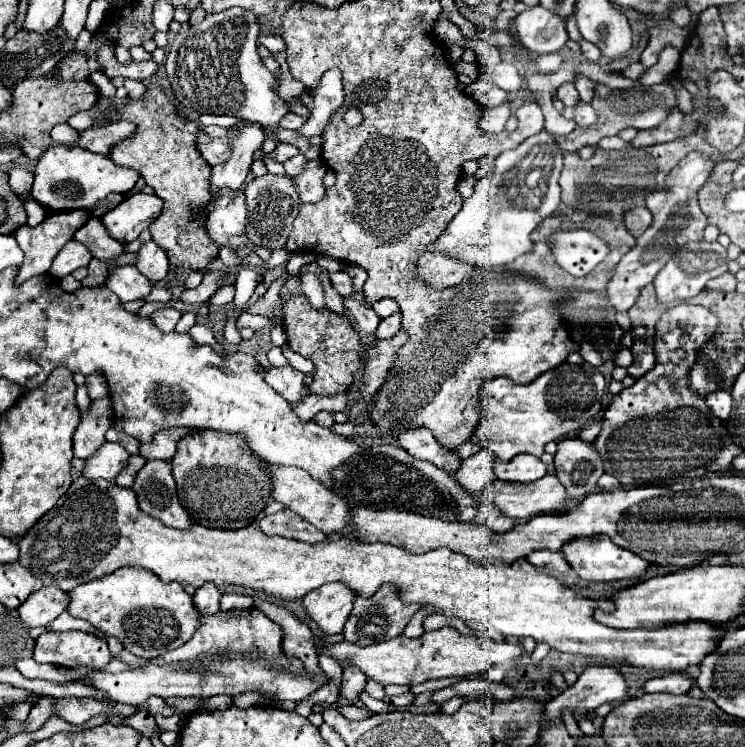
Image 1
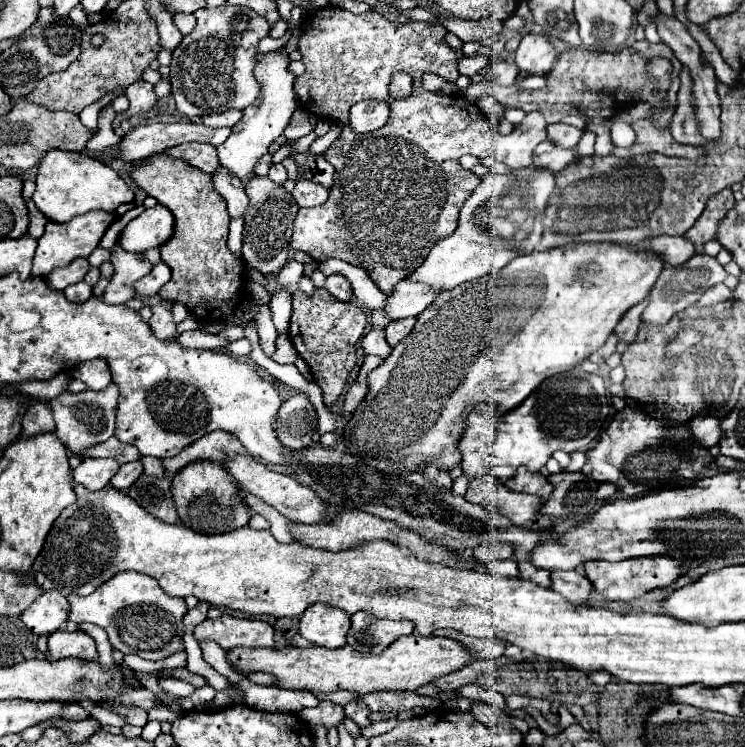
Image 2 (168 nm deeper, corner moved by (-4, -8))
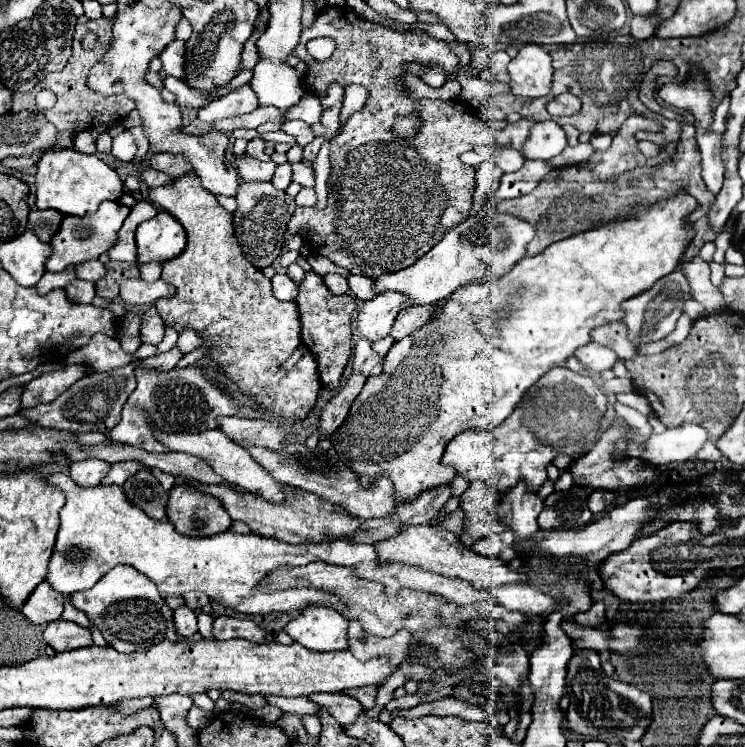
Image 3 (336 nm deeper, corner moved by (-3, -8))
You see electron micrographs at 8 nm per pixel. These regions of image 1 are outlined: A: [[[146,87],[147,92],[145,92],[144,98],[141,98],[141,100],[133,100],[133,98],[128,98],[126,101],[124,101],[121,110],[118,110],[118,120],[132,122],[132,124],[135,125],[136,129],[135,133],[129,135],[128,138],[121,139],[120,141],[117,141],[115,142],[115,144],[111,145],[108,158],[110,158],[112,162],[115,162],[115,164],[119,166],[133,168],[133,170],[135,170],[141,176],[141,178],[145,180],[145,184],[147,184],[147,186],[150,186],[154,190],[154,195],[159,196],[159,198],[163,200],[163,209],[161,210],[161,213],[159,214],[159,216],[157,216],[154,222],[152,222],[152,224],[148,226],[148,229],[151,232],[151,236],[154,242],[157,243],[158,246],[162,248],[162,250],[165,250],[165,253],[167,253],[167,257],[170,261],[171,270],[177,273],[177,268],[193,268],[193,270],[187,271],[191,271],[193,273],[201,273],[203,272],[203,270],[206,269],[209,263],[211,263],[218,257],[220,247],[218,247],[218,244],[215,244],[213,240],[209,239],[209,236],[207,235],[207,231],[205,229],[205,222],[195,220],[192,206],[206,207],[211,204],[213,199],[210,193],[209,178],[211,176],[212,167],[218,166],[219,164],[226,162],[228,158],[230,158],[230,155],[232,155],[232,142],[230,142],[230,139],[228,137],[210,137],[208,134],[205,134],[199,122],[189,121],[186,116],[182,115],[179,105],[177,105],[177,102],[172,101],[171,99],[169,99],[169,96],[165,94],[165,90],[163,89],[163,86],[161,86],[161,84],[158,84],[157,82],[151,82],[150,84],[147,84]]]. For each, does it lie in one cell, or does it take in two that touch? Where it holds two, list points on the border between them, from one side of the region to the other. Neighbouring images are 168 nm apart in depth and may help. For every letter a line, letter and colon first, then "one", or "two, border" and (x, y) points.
A: two, border (202, 129), (197, 134), (196, 148), (211, 167)

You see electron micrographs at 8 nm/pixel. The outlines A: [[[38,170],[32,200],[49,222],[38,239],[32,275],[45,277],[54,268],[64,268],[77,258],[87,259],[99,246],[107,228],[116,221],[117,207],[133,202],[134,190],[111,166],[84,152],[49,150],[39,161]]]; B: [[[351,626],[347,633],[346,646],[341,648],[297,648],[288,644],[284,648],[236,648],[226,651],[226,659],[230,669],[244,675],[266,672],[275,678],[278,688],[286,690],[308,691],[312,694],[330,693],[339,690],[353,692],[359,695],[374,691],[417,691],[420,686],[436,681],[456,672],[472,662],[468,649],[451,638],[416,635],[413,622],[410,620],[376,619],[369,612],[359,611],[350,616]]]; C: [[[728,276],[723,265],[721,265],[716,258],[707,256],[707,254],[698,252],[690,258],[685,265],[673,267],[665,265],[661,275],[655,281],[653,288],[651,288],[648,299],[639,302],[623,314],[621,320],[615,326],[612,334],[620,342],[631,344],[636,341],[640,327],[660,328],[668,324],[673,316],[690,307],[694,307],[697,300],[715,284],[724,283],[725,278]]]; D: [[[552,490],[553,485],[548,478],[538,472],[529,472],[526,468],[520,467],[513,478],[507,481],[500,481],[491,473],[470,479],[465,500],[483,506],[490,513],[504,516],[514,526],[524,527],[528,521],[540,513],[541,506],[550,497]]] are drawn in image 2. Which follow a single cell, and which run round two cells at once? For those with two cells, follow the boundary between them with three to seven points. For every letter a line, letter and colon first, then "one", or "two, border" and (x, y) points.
A: two, border (113, 213), (98, 208), (71, 217), (66, 221), (49, 221)
B: two, border (414, 633), (397, 637), (383, 651), (376, 653), (346, 645)
C: two, border (648, 299), (640, 316), (641, 325)
D: two, border (504, 481), (510, 489), (535, 494), (543, 502)

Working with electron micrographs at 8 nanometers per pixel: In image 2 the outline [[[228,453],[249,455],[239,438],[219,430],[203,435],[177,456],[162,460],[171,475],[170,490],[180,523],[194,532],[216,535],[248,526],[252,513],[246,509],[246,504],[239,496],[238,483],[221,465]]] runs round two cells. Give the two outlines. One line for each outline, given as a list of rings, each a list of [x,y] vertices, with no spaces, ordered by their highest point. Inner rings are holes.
[[[219,430],[203,435],[199,440],[185,447],[177,456],[162,460],[162,464],[168,473],[174,476],[179,470],[195,461],[206,460],[221,463],[228,453],[249,455],[239,438],[225,430]]]
[[[195,461],[170,478],[170,490],[180,523],[194,532],[216,535],[248,526],[252,513],[238,493],[238,483],[219,462]]]

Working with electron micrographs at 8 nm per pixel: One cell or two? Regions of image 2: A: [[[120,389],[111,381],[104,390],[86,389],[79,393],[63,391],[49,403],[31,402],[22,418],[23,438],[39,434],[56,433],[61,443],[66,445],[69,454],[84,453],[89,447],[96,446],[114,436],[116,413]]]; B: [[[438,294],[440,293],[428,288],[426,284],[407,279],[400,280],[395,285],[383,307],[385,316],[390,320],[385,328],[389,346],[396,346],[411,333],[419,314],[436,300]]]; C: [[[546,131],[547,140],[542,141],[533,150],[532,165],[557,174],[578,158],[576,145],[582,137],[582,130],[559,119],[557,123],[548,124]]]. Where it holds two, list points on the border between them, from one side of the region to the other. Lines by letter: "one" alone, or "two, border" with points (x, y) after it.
A: two, border (48, 403), (47, 406), (51, 412), (56, 432)
B: two, border (417, 317), (409, 316), (390, 321)
C: two, border (547, 140), (562, 147), (575, 147)

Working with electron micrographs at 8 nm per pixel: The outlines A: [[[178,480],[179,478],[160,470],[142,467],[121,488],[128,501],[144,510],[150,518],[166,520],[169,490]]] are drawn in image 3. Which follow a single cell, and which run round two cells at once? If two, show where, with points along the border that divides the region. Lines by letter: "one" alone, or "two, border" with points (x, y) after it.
A: two, border (151, 469), (150, 472), (155, 479), (168, 491)

